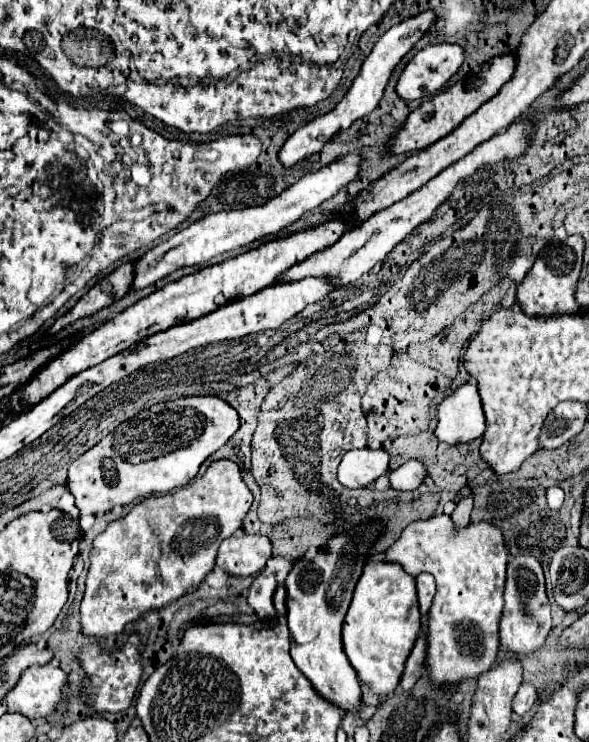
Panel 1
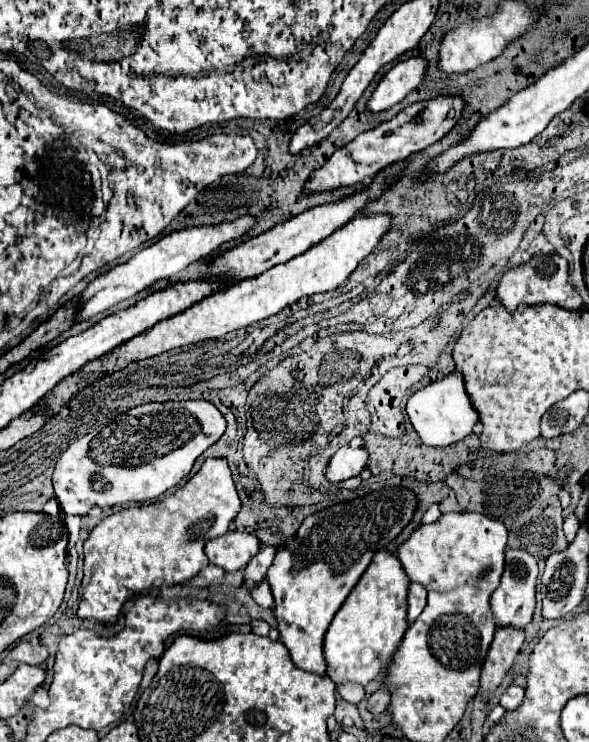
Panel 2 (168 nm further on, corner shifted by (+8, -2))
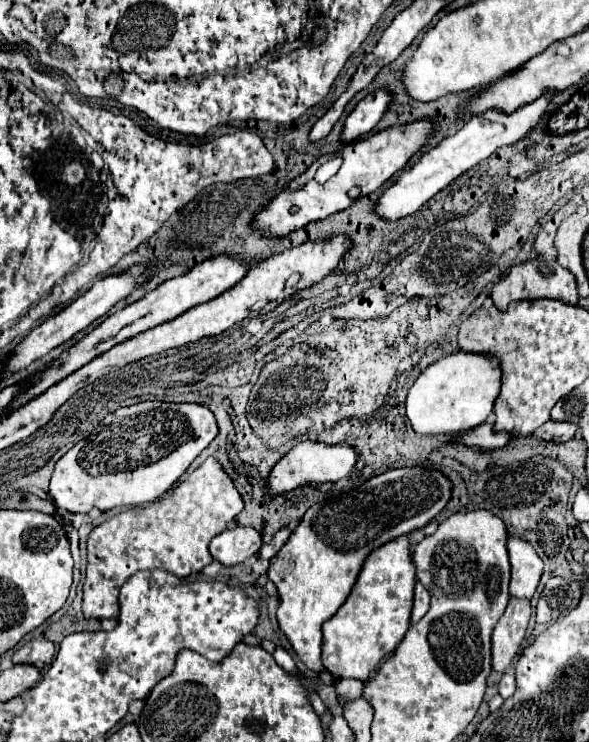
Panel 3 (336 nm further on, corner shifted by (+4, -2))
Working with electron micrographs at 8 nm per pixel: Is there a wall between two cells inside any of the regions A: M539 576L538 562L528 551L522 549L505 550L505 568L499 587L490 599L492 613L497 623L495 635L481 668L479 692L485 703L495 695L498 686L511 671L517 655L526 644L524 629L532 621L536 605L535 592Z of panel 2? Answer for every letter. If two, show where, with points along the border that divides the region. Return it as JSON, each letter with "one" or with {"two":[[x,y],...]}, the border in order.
{"A":{"two":[[497,626],[510,625],[520,627],[523,630]]}}

